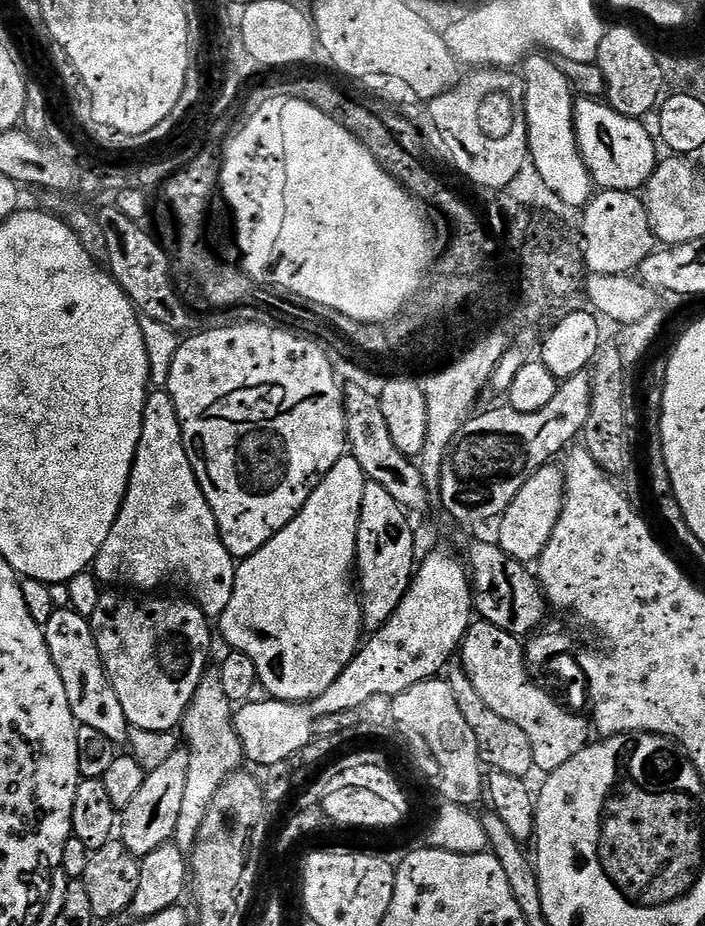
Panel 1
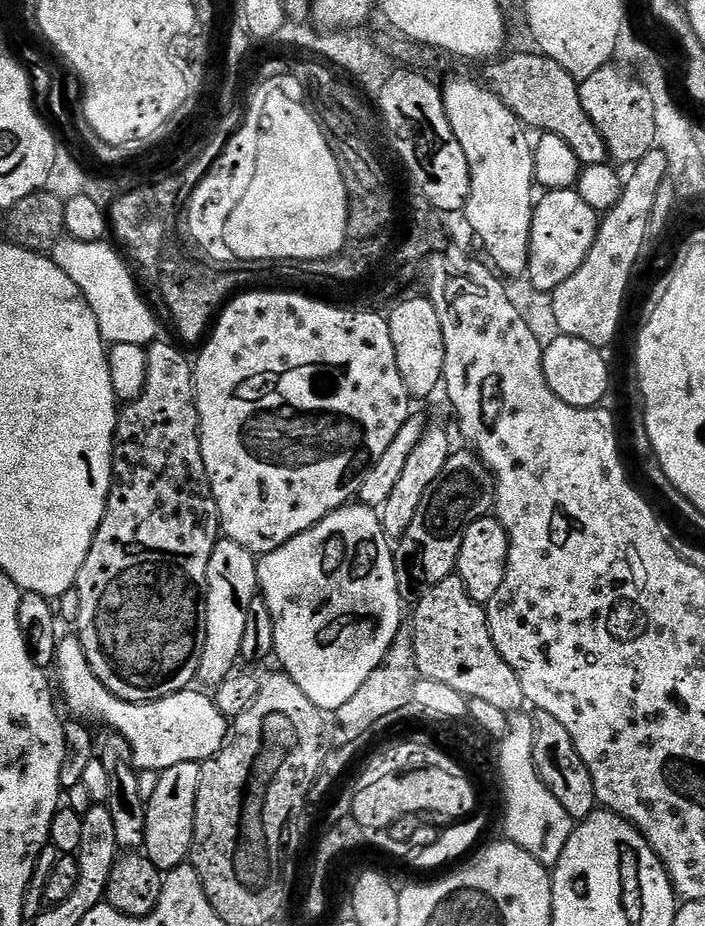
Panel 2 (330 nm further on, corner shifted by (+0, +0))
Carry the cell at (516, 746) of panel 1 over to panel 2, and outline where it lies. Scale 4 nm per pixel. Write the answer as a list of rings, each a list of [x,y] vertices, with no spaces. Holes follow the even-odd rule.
[[[455,575],[447,576],[442,582],[431,585],[428,591],[420,597],[419,600],[415,601],[414,608],[416,613],[412,616],[412,633],[410,633],[410,639],[412,641],[412,650],[416,655],[416,671],[423,679],[433,680],[434,682],[442,682],[445,686],[450,686],[453,690],[458,690],[458,694],[462,694],[468,700],[477,699],[494,706],[495,709],[507,714],[514,714],[520,707],[525,707],[526,701],[522,694],[522,686],[518,682],[518,674],[514,674],[512,669],[506,661],[498,654],[498,650],[494,646],[494,642],[490,638],[490,630],[488,629],[488,614],[483,604],[475,604],[470,597],[468,592],[464,589],[464,583],[460,581]]]

